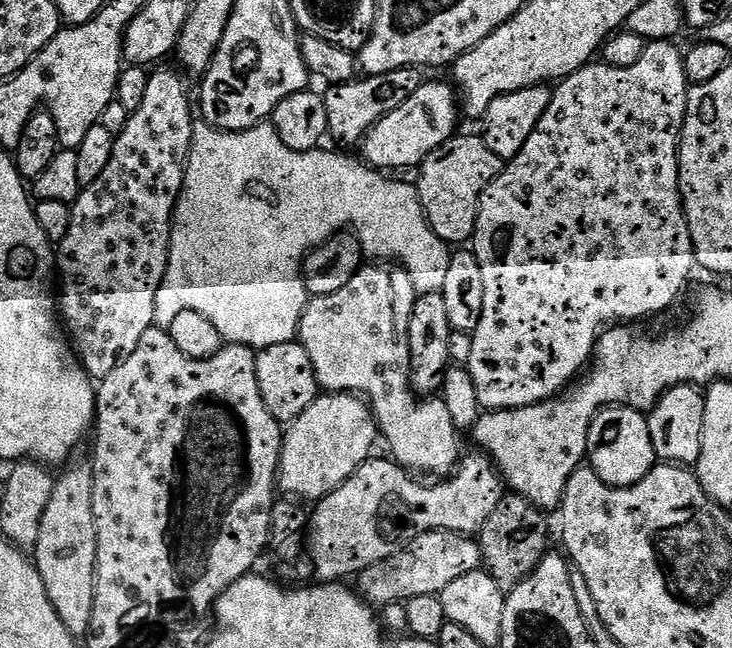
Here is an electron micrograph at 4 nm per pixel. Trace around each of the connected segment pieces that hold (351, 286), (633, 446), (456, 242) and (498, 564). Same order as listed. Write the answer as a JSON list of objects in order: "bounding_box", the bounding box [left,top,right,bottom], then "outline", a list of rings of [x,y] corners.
[{"bounding_box":[298,263,462,478],"outline":[[[365,263],[338,294],[309,299],[300,319],[298,343],[310,354],[325,393],[350,392],[368,401],[379,435],[388,439],[391,459],[409,473],[447,478],[462,459],[461,433],[450,419],[446,402],[417,396],[408,377],[410,314],[417,295],[410,274],[399,263]]]},{"bounding_box":[586,404,658,488],"outline":[[[621,404],[603,408],[590,426],[586,460],[602,482],[615,488],[629,488],[642,482],[642,478],[646,478],[658,463],[647,415]]]},{"bounding_box":[416,134,505,246],"outline":[[[480,134],[451,136],[446,143],[438,146],[438,150],[434,150],[434,154],[430,154],[424,159],[424,163],[420,165],[421,176],[416,184],[416,190],[420,193],[422,210],[426,214],[428,224],[434,230],[434,234],[438,234],[438,238],[442,238],[450,246],[464,246],[471,241],[476,234],[482,194],[486,190],[486,186],[490,186],[490,182],[494,182],[500,176],[504,166],[505,161],[500,160],[498,154],[494,154],[494,150],[490,150],[490,146],[486,146],[484,137]]]},{"bounding_box":[478,494,549,590],"outline":[[[505,494],[498,506],[494,506],[494,514],[486,518],[486,526],[482,526],[478,533],[482,564],[500,588],[511,590],[518,587],[549,551],[548,520],[544,516],[547,515],[526,497]]]}]

